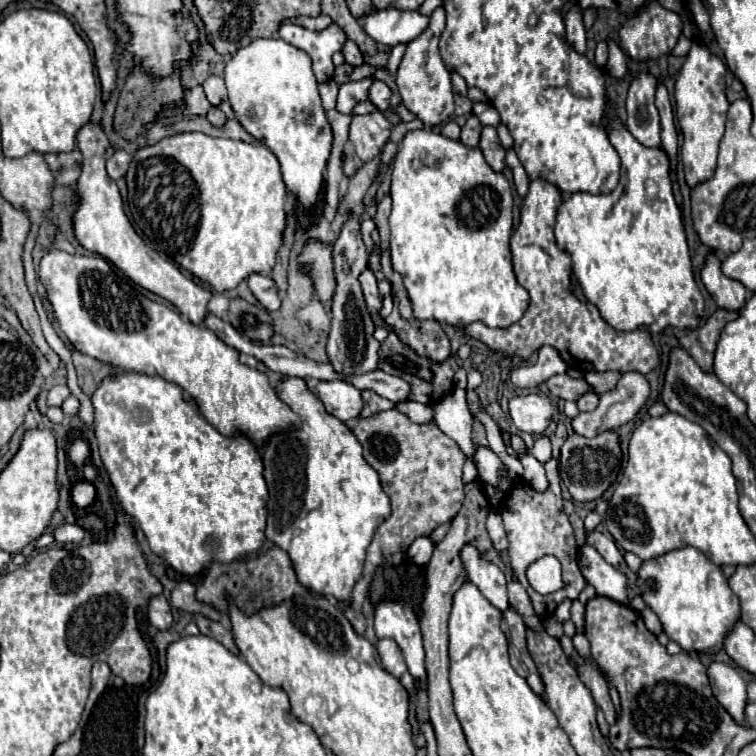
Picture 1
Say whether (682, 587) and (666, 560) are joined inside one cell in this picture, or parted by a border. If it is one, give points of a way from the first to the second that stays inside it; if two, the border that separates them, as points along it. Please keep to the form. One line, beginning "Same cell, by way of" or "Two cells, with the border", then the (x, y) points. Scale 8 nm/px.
Same cell, by way of (685, 583)

